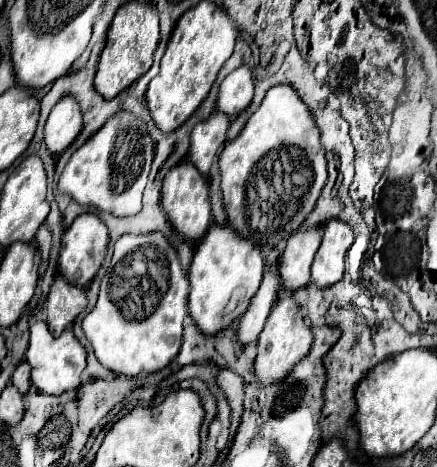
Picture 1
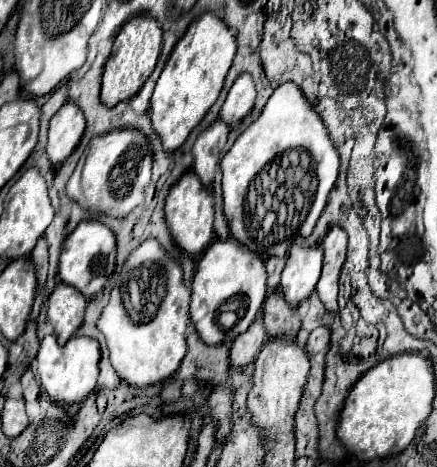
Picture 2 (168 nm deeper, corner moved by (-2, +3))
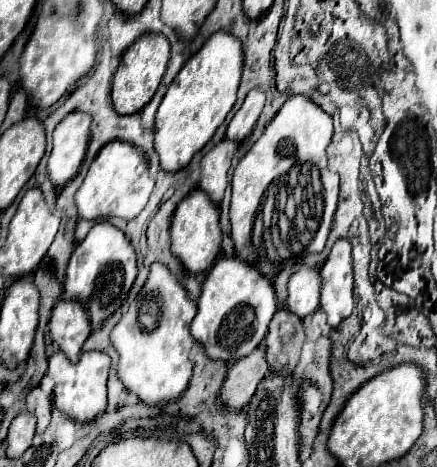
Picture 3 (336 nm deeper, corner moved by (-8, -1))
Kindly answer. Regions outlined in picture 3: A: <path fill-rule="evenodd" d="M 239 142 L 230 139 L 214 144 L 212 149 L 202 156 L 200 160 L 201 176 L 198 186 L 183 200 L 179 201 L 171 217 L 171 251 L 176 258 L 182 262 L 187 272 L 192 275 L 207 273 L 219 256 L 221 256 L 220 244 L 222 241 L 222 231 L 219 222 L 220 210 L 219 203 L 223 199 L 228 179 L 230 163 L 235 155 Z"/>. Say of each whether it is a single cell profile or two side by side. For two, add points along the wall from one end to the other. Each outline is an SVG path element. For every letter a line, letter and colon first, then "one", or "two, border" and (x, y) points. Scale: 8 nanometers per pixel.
A: two, border (198, 185), (207, 196), (217, 204)

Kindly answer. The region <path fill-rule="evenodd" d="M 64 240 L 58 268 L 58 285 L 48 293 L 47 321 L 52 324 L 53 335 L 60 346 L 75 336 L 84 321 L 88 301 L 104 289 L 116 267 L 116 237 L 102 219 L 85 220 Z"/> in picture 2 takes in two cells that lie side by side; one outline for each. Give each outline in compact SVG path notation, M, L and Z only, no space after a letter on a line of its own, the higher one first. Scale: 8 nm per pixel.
M102 219L85 220L64 240L58 268L59 282L78 289L87 300L98 295L104 289L116 267L116 237Z
M61 282L48 293L47 321L52 324L53 335L60 346L66 345L81 327L88 301L78 289Z

